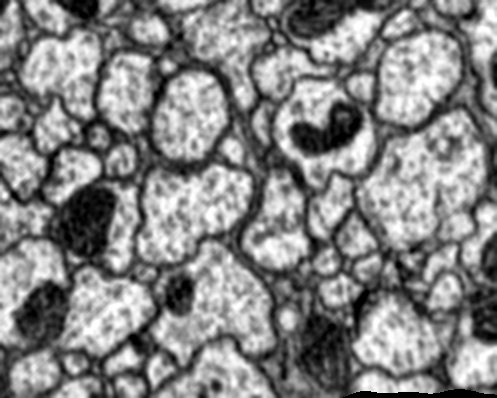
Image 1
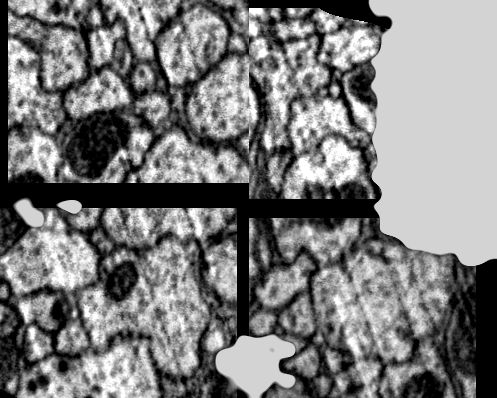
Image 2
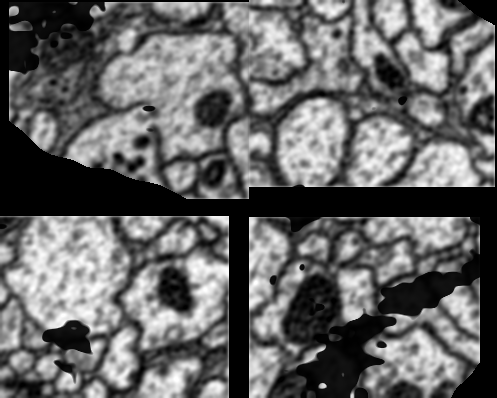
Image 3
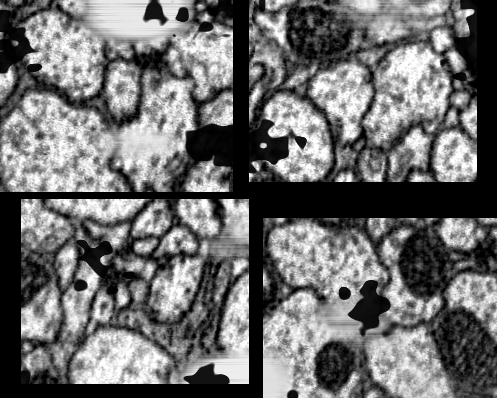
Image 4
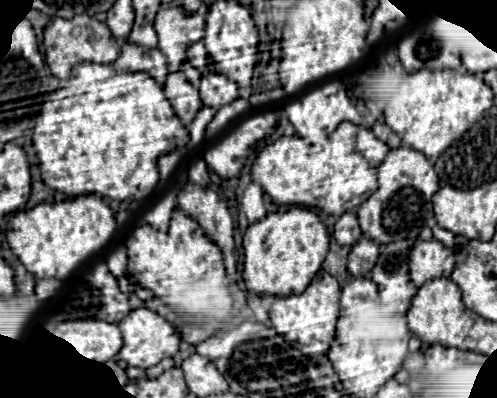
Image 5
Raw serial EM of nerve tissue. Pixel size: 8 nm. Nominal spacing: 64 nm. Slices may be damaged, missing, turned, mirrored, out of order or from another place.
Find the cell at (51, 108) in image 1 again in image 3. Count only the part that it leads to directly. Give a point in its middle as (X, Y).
(389, 262)

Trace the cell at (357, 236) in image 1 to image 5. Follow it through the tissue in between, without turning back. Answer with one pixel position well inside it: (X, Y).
(185, 99)

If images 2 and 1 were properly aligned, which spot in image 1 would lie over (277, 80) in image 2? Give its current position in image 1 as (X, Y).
(226, 55)

